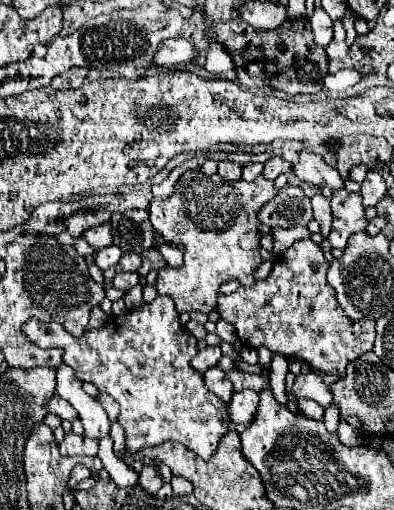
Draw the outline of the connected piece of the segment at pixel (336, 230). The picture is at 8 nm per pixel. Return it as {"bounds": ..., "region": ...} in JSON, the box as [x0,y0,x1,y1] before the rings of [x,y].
{"bounds":[328,189,368,249],"region":[[[340,189],[332,195],[330,205],[334,213],[334,223],[332,223],[328,241],[334,249],[344,249],[348,243],[348,237],[358,231],[364,231],[368,225],[368,219],[362,207],[362,197],[360,193],[350,193],[346,189]]]}

